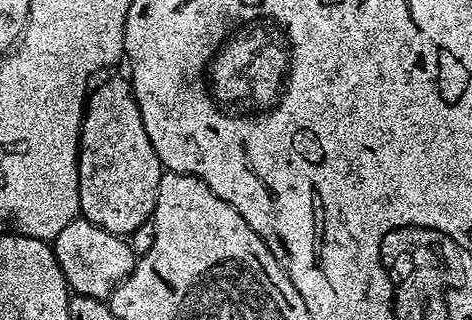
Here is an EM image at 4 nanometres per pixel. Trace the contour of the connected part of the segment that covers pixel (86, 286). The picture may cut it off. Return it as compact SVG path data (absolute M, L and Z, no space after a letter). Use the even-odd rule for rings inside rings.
M82 216L76 217L61 230L52 248L68 287L78 296L98 300L108 299L112 295L116 286L135 268L137 259L126 239L101 230Z

